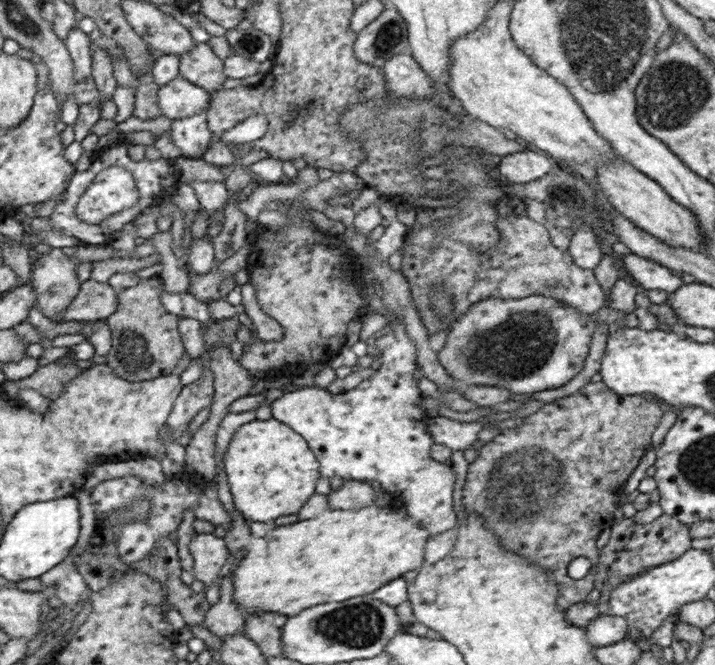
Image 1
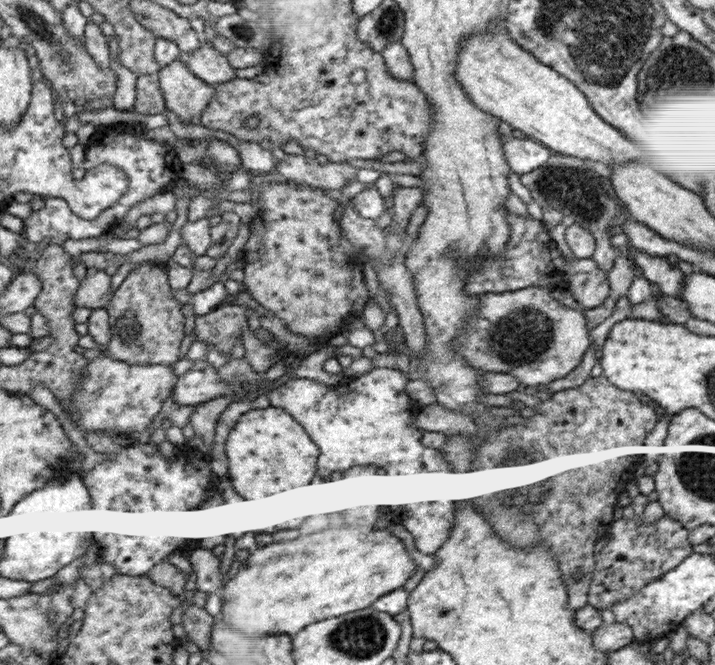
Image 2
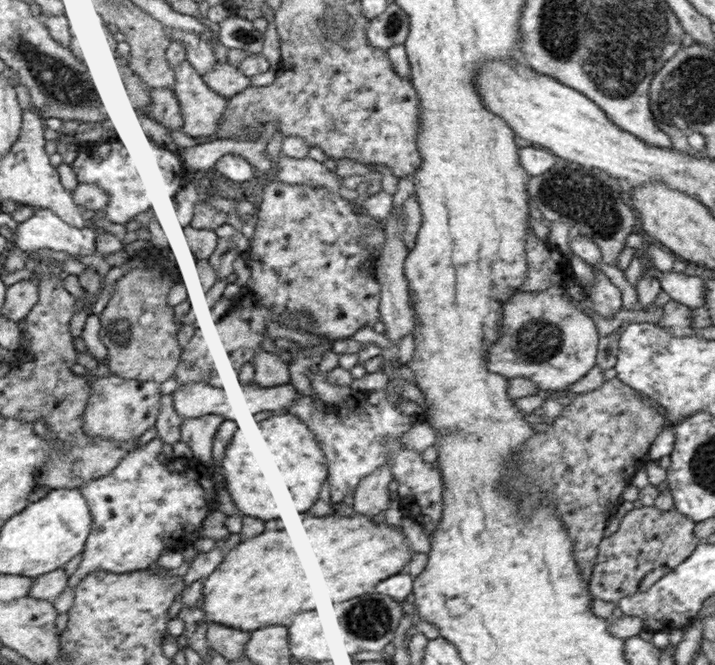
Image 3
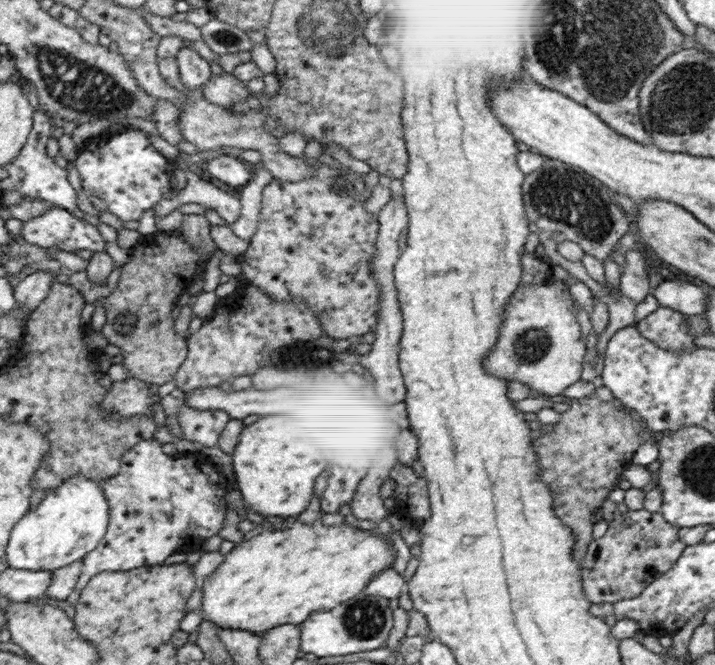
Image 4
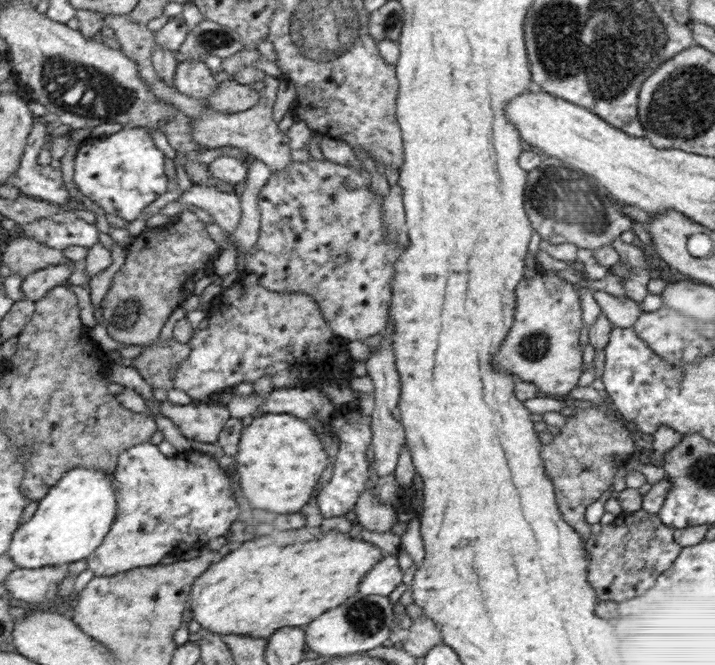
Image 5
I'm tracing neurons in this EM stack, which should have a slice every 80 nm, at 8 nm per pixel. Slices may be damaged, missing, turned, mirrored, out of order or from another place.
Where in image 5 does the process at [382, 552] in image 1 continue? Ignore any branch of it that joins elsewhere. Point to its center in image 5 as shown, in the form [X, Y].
[288, 579]

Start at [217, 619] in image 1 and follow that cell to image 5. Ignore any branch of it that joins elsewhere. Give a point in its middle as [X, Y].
[249, 653]

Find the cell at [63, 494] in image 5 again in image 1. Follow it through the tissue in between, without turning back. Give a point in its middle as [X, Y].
[45, 534]

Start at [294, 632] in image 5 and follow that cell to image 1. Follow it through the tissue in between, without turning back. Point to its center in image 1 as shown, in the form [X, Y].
[264, 629]

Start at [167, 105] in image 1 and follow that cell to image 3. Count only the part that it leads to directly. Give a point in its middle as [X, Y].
[203, 110]

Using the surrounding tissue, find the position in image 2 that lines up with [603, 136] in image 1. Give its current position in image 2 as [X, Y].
[602, 123]

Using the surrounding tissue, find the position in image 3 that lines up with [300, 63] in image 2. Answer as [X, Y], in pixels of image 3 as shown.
[308, 68]

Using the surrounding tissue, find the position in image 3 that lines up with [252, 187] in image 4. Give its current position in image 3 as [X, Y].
[258, 185]

